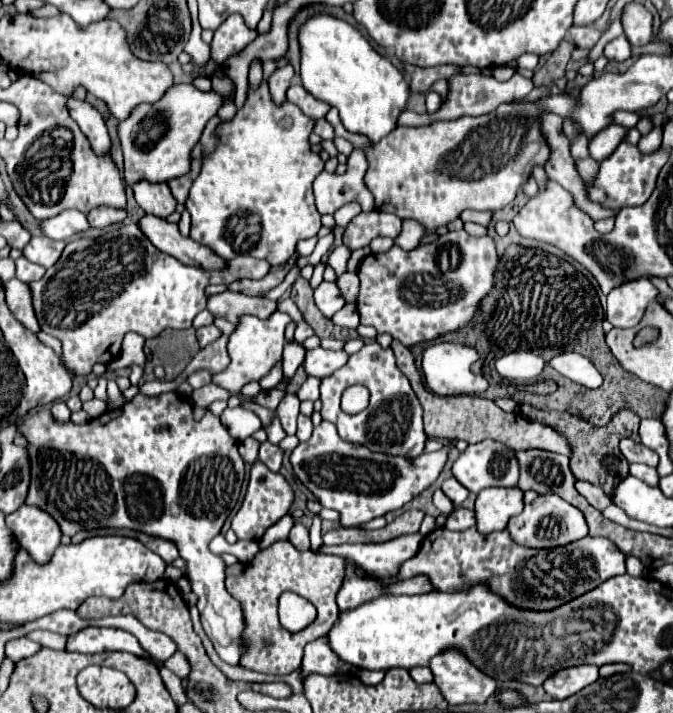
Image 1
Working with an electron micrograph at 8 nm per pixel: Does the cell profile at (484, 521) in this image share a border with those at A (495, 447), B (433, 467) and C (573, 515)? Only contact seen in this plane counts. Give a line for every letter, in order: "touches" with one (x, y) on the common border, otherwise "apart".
A: touches (497, 487)
B: apart
C: touches (514, 516)

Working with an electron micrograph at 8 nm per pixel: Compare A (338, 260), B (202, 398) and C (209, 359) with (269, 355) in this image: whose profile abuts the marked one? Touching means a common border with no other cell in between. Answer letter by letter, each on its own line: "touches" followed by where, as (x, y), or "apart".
A: apart
B: touches (222, 388)
C: touches (229, 358)

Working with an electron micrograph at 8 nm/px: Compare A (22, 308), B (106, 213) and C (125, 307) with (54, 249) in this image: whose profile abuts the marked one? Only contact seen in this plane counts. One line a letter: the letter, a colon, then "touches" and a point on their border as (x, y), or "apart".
A: apart
B: apart
C: touches (59, 257)

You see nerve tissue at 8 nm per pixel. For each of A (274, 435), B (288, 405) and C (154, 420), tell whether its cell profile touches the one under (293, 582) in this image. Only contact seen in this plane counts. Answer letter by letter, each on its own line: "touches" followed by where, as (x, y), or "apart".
A: apart
B: apart
C: touches (243, 616)

